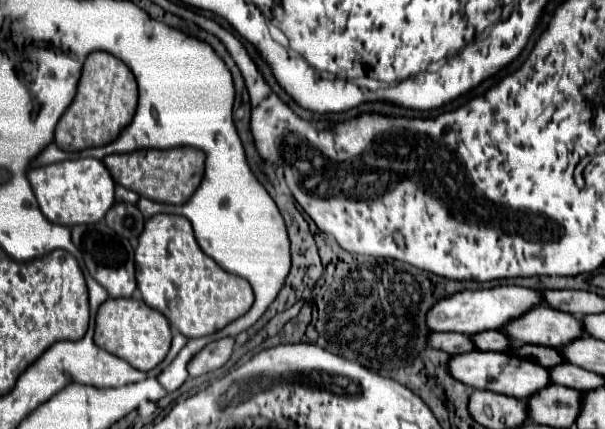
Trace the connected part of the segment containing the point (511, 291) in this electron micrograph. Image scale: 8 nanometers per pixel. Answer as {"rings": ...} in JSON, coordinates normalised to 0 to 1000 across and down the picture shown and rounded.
{"rings":[[[825,664],[812,674],[769,674],[762,683],[749,683],[749,692],[736,692],[736,702],[722,702],[716,720],[709,720],[709,739],[702,753],[712,772],[759,772],[759,776],[792,776],[802,767],[828,767],[838,748],[864,734],[881,711],[894,711],[894,683],[851,664]]]}

